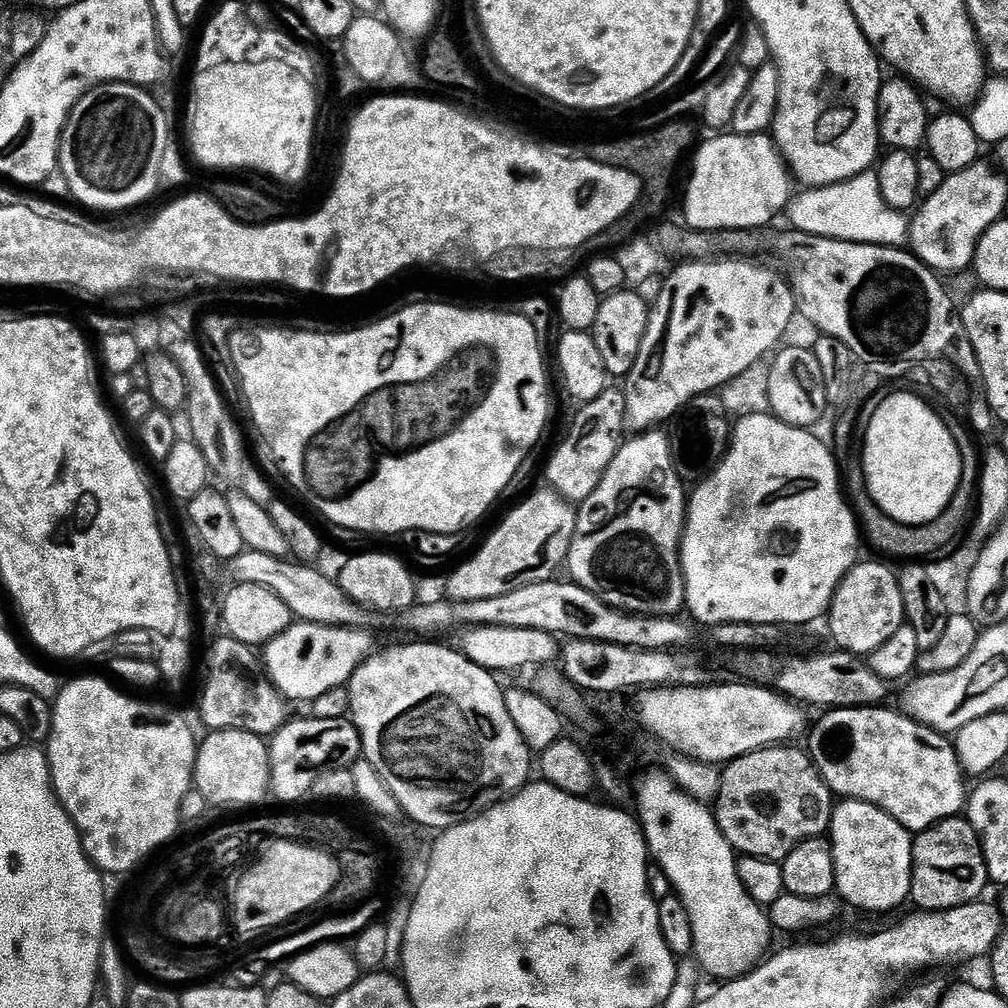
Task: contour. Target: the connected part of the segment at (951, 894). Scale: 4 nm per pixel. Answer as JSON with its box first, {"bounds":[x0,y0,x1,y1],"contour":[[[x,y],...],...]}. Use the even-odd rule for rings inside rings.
{"bounds":[910,818,990,912],"contour":[[[953,818],[950,820],[940,820],[937,824],[933,824],[922,833],[919,833],[912,842],[912,895],[910,897],[911,903],[916,903],[917,909],[926,912],[945,912],[951,908],[957,908],[963,904],[975,904],[981,899],[980,896],[984,892],[984,887],[989,887],[990,881],[988,879],[988,867],[984,861],[984,851],[980,845],[980,835],[972,828],[972,823],[966,818]]]}

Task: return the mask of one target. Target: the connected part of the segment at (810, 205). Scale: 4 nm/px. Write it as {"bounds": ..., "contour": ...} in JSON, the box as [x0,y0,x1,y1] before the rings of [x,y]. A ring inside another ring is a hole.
{"bounds":[784,170,911,248],"contour":[[[872,170],[828,187],[805,189],[804,193],[799,193],[788,201],[784,216],[796,232],[829,237],[831,240],[899,248],[905,247],[911,237],[909,217],[890,207],[882,198],[878,178]]]}

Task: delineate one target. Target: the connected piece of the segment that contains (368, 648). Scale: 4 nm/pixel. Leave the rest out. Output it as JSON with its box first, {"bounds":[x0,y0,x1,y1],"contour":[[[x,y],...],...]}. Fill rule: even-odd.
{"bounds":[262,622,374,702],"contour":[[[294,622],[269,644],[263,645],[262,668],[267,679],[284,695],[285,700],[311,702],[322,698],[322,694],[330,690],[347,685],[356,667],[374,651],[372,634],[367,628]]]}

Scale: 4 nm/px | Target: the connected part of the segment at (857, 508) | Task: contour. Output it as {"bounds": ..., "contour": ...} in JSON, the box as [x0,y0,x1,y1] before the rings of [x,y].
{"bounds":[844,439,974,560],"contour":[[[853,439],[851,458],[846,462],[847,467],[852,467],[852,469],[846,472],[844,484],[865,541],[867,543],[869,541],[876,549],[886,552],[890,556],[906,558],[905,560],[922,560],[925,559],[924,556],[930,556],[946,547],[959,534],[967,518],[969,521],[974,500],[973,497],[971,500],[970,497],[964,496],[966,492],[963,487],[955,491],[954,498],[951,499],[946,510],[932,523],[910,525],[890,518],[877,506],[869,493],[867,480],[864,476],[863,452],[863,439]]]}

